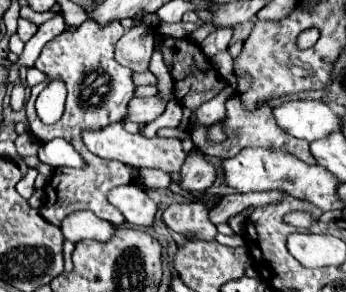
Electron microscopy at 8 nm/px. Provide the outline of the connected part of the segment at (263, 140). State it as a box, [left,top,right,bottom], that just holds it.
[192,97,316,165]

